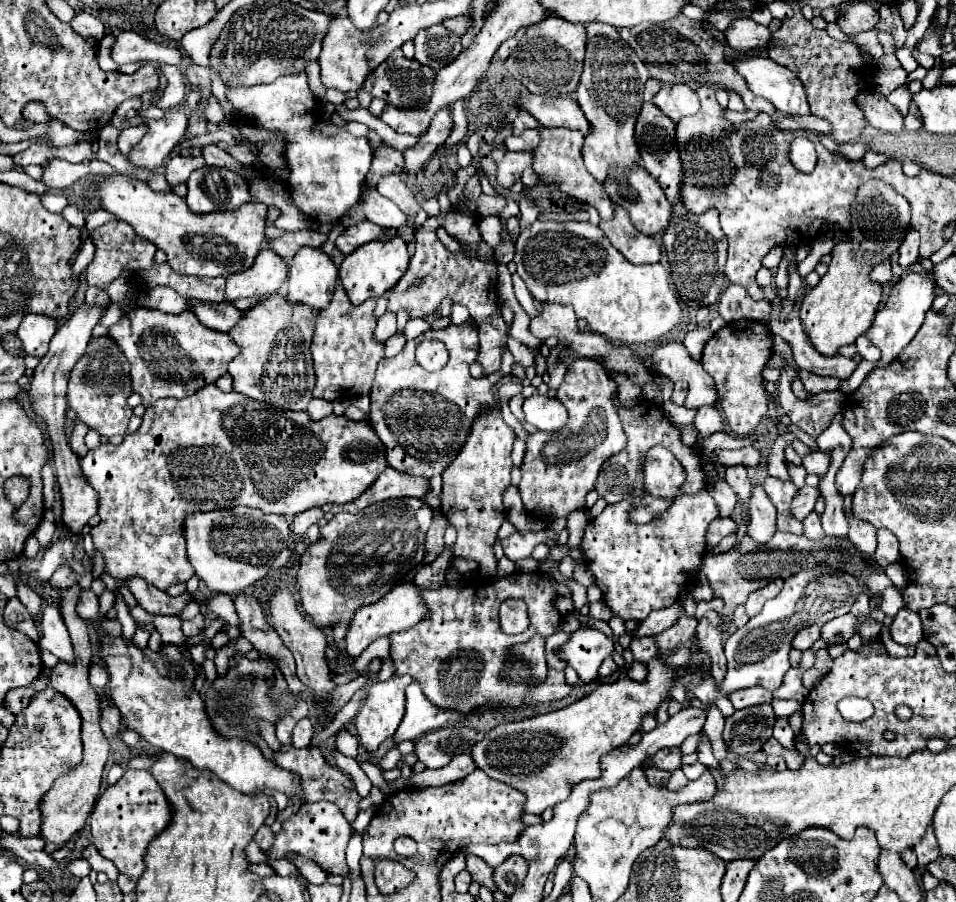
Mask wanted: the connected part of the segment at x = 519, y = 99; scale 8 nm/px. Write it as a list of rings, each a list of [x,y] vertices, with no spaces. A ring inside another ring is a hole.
[[[520,94],[514,98],[514,102],[530,112],[540,126],[568,126],[570,130],[582,130],[582,134],[588,134],[588,122],[578,106],[576,100],[568,96],[542,96],[542,94]]]

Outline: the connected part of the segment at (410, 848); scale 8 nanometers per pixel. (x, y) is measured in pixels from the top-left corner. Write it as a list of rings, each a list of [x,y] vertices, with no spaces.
[[[400,837],[394,844],[397,854],[403,857],[412,857],[416,852],[416,843],[409,837]]]

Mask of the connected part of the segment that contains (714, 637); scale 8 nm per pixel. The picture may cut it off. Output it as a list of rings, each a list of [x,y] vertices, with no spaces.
[[[714,610],[706,612],[698,620],[696,634],[698,634],[700,650],[704,650],[704,652],[710,654],[710,660],[712,660],[712,678],[716,682],[720,682],[720,678],[724,676],[724,670],[726,670],[726,656],[724,656],[724,650],[722,650],[724,632],[722,632],[722,618],[720,618],[720,614],[714,612]]]

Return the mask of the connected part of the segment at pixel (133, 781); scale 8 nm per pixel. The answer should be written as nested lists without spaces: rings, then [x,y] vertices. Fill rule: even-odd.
[[[126,770],[114,786],[104,790],[90,814],[92,842],[104,858],[116,864],[118,872],[138,878],[144,872],[144,856],[150,842],[170,824],[170,820],[172,806],[154,776],[148,770]]]

